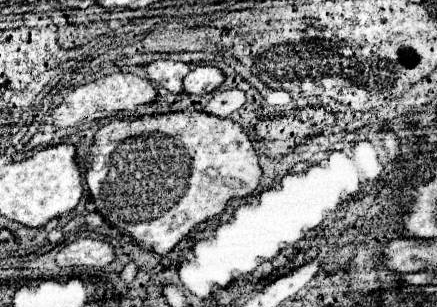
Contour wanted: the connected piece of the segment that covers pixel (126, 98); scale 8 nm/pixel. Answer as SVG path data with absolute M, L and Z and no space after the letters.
M114 72L114 74L108 74L104 78L98 78L90 84L84 84L76 90L72 90L64 102L52 112L54 116L54 124L58 128L64 128L64 126L80 126L80 124L88 124L92 120L98 120L98 118L106 118L106 116L112 116L114 112L120 112L120 110L134 110L138 106L144 106L144 104L152 104L156 100L156 84L152 80L146 80L146 78L140 78L136 74L130 74L130 72Z

